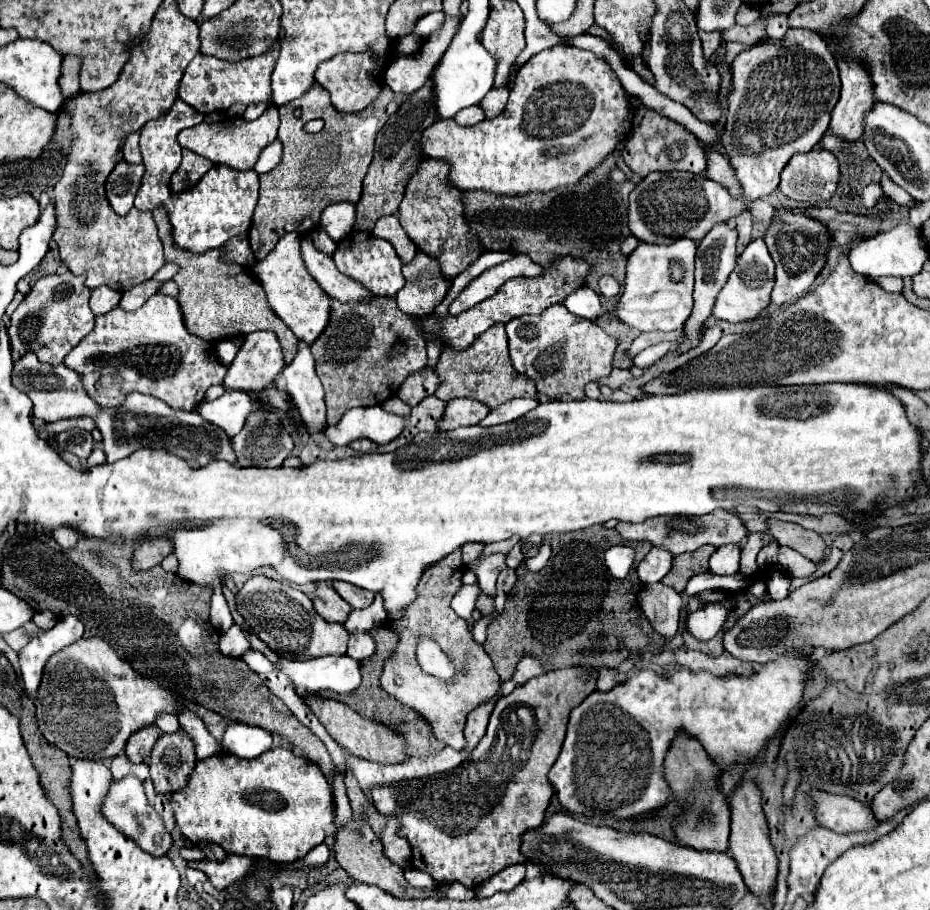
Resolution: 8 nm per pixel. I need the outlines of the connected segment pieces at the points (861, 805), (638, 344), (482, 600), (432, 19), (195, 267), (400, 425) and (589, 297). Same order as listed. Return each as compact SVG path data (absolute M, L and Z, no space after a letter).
M811 790L815 800L815 814L821 826L839 832L865 832L869 828L877 828L879 820L873 816L873 810L869 810L867 802L857 802L849 796L839 794L827 794L819 790Z
M677 330L677 332L643 332L643 334L639 334L639 336L635 338L629 354L631 354L631 356L637 356L643 348L653 346L653 344L659 344L659 342L663 342L663 340L677 342L677 340L681 338L681 334L683 334L683 330Z
M479 592L475 608L482 613L482 616L487 616L495 611L495 602L491 596L485 596L485 592Z
M433 12L429 16L423 16L421 20L417 20L413 32L417 32L425 40L427 36L431 36L431 32L435 32L443 24L443 16L445 16L443 12Z
M155 208L153 218L155 218L155 224L159 228L161 242L165 246L165 260L177 262L181 266L181 270L175 274L173 280L179 286L177 300L181 304L187 330L191 334L207 340L207 342L215 342L221 336L231 338L231 336L237 336L239 332L245 336L245 334L251 334L257 330L271 330L277 334L277 338L283 346L285 364L291 364L293 356L297 354L297 336L271 310L263 286L257 284L253 280L253 276L249 276L247 268L239 266L239 264L227 264L225 260L221 260L221 250L209 250L205 254L193 254L187 250L173 248L171 224L169 224L165 208Z
M367 406L367 408L347 410L337 426L327 428L327 438L337 446L349 446L351 442L361 440L361 438L367 438L375 444L389 444L391 440L395 440L403 432L403 428L405 428L405 418L403 416L389 414L381 406Z
M581 286L575 292L571 292L565 302L563 302L575 316L587 318L587 320L597 320L601 316L601 298L600 295L587 288Z

